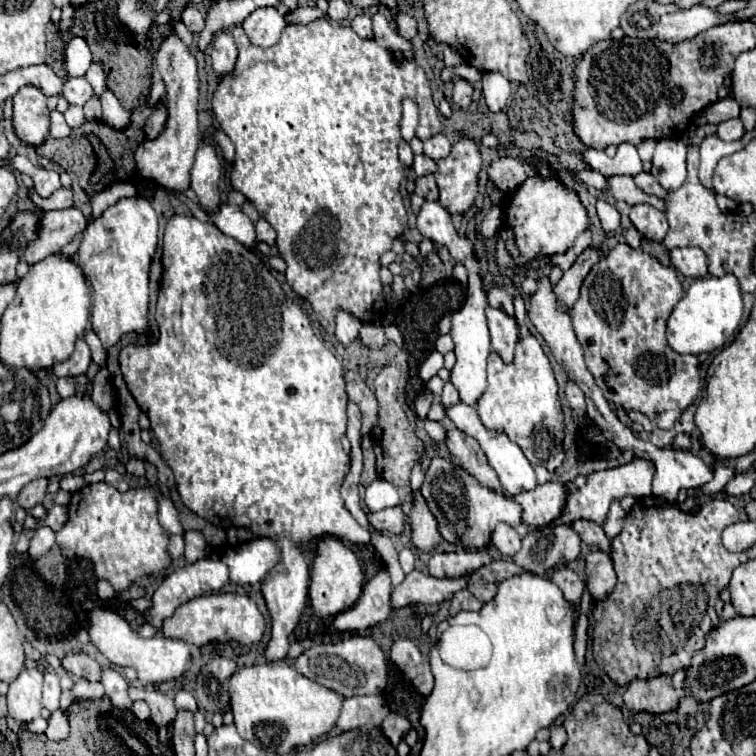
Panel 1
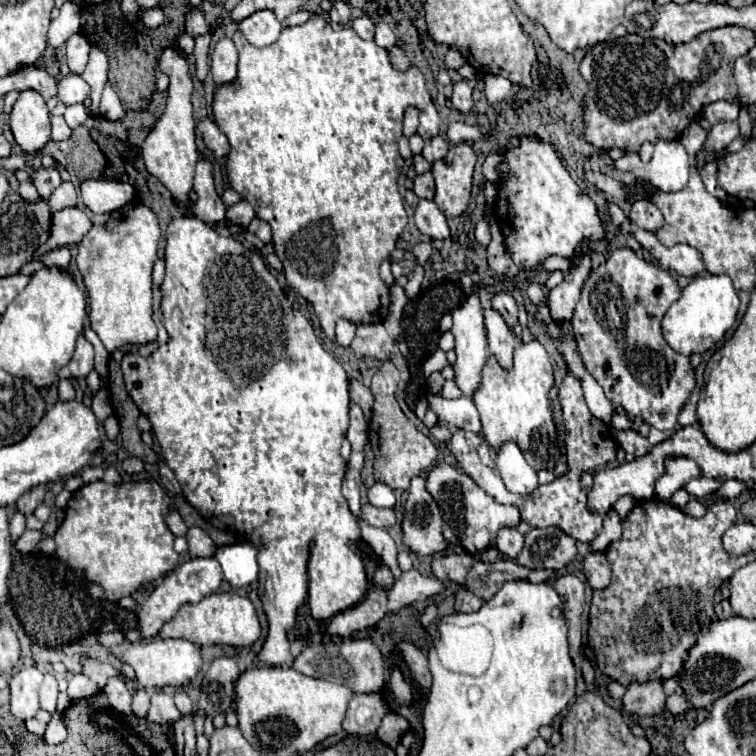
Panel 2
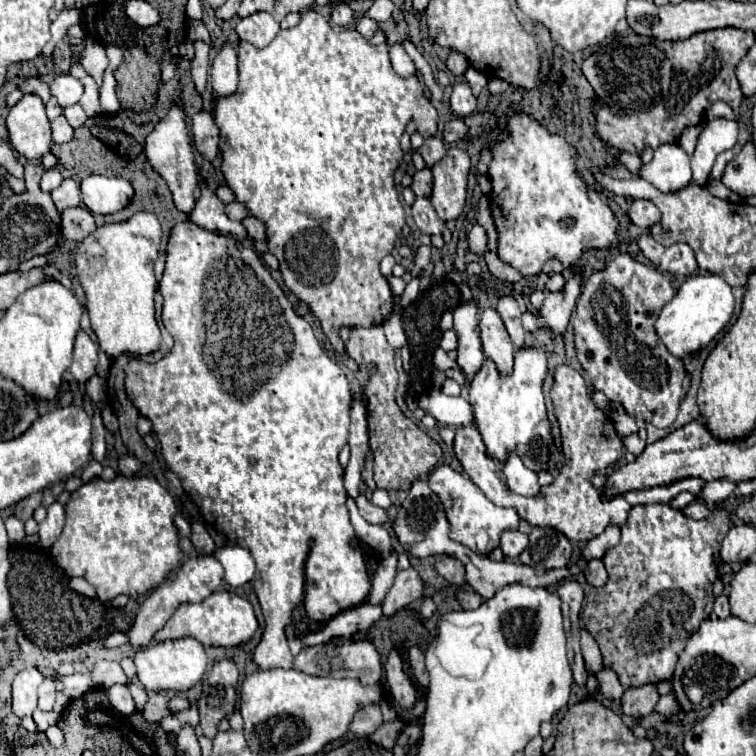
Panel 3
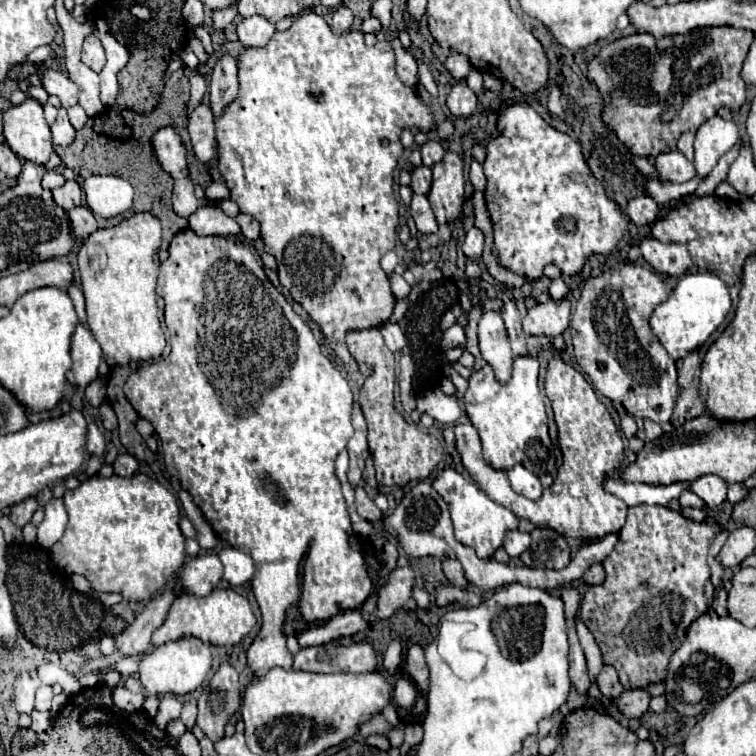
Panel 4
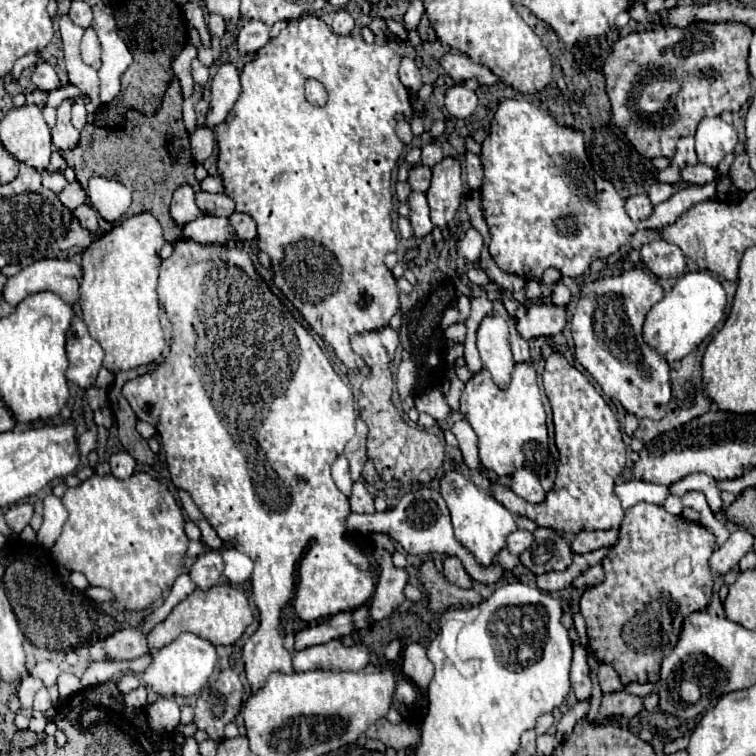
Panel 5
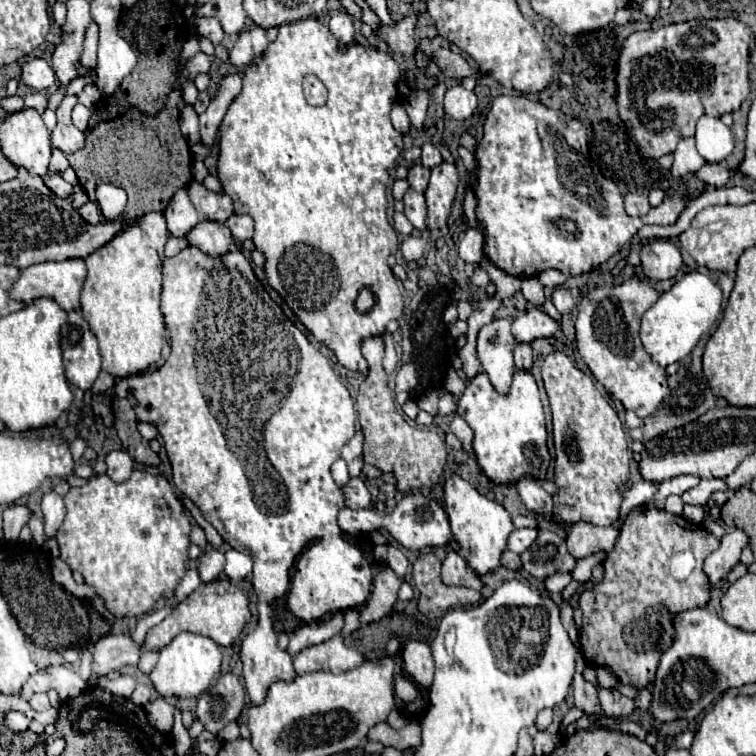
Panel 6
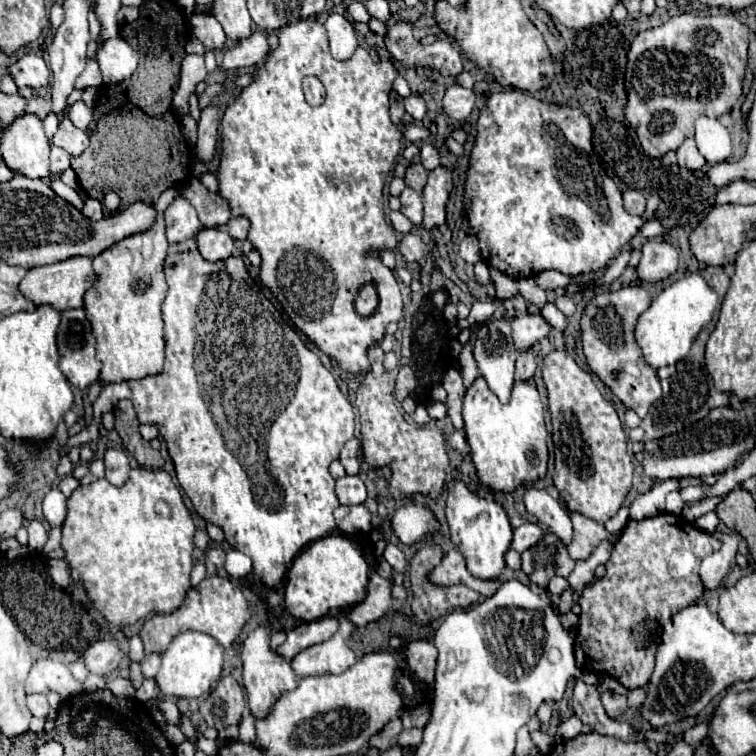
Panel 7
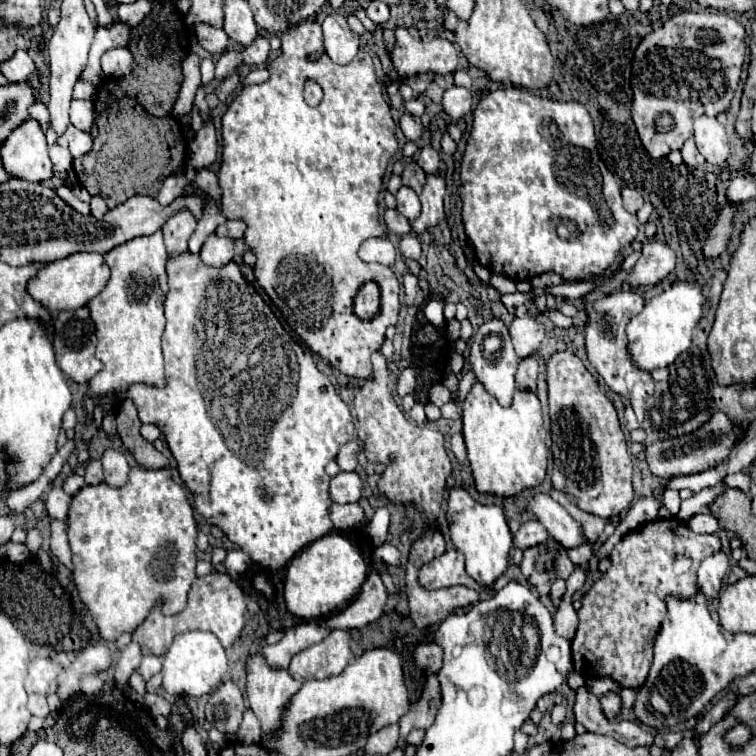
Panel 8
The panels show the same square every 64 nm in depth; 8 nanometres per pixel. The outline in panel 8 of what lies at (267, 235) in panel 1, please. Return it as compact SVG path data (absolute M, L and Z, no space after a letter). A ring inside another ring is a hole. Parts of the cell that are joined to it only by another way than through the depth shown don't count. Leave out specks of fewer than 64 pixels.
M228 220L226 222L226 228L228 228L228 236L230 238L244 238L244 232L246 232L246 222L244 220Z

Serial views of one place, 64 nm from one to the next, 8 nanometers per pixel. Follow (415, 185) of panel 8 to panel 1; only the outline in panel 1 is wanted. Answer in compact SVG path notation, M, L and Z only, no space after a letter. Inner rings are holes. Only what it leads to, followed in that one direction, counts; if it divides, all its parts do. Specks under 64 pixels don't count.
M432 174L416 180L416 194L422 196L424 200L438 200L438 186Z

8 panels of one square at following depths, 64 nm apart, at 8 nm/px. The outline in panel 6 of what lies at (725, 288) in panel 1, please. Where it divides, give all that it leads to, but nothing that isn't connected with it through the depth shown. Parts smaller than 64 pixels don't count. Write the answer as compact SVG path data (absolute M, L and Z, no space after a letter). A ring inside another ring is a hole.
M690 272L682 280L678 280L668 292L664 292L660 300L642 316L640 328L642 344L646 352L652 356L652 360L658 362L660 366L678 362L694 350L700 336L710 332L720 312L722 312L720 286L706 274Z

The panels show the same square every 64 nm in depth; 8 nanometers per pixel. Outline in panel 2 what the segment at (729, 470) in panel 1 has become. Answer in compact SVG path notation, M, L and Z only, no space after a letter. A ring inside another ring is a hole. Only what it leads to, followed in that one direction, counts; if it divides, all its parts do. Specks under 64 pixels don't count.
M700 478L700 480L690 480L684 488L688 494L696 496L696 498L702 498L702 496L710 496L714 494L718 488L722 486L722 480L720 478Z

